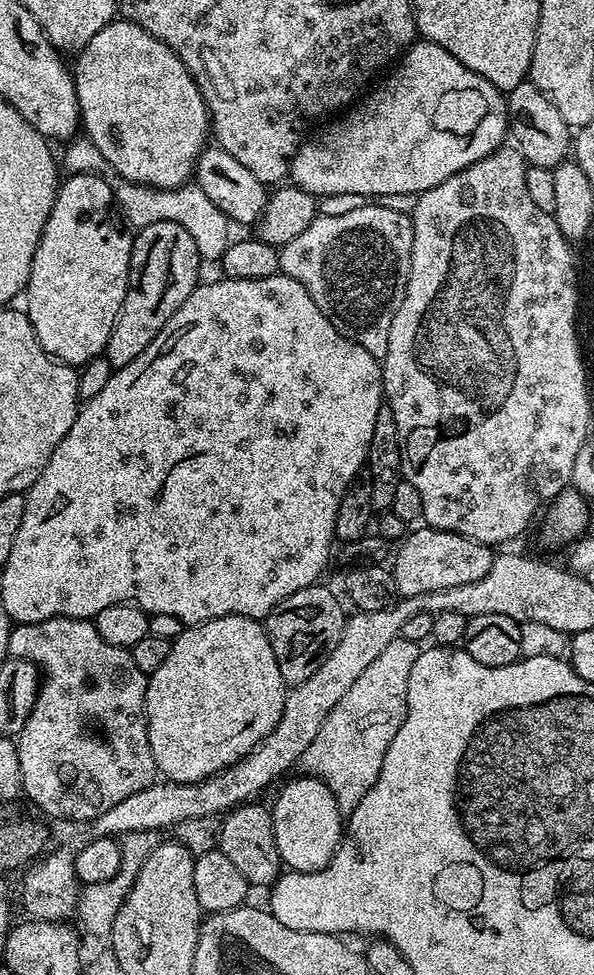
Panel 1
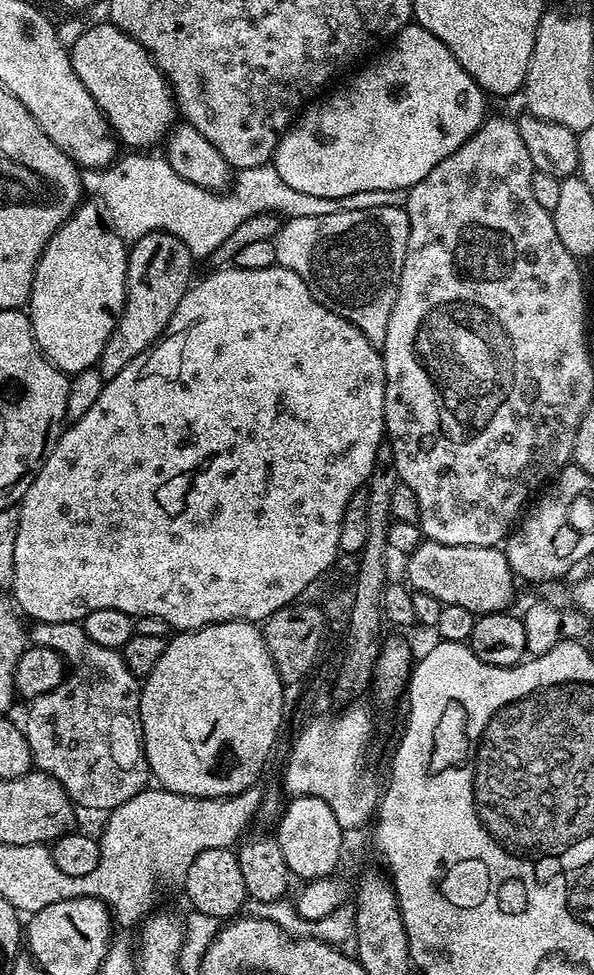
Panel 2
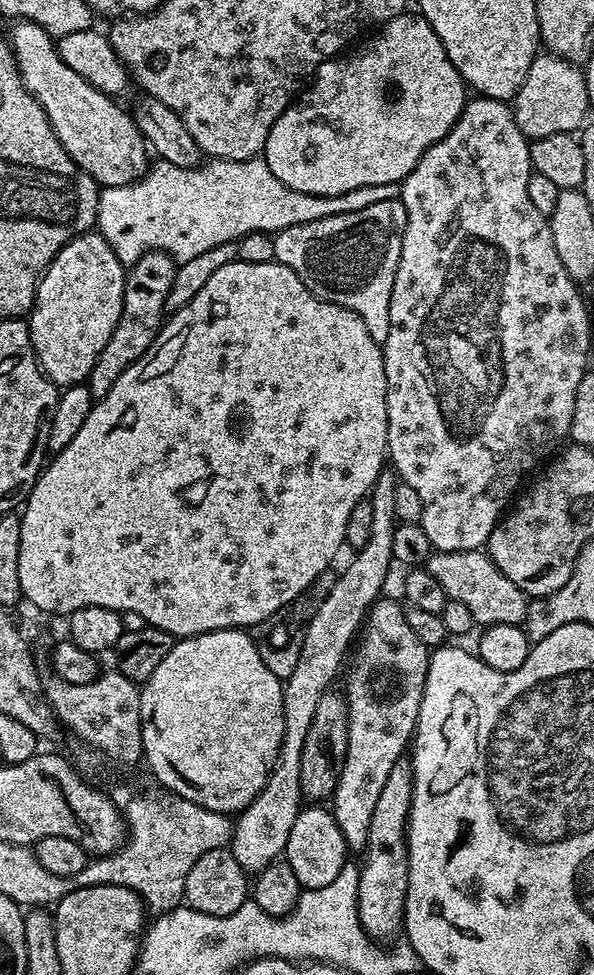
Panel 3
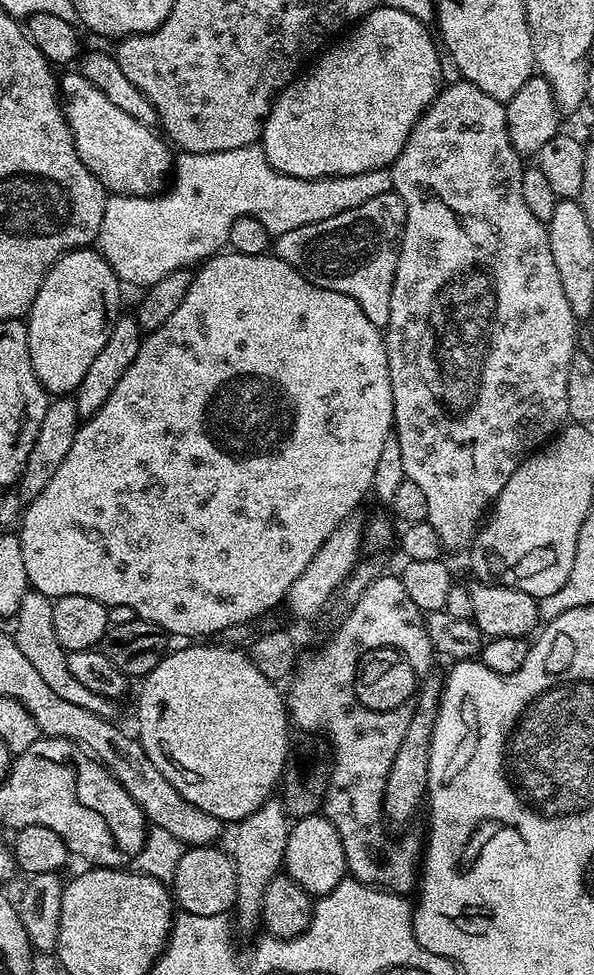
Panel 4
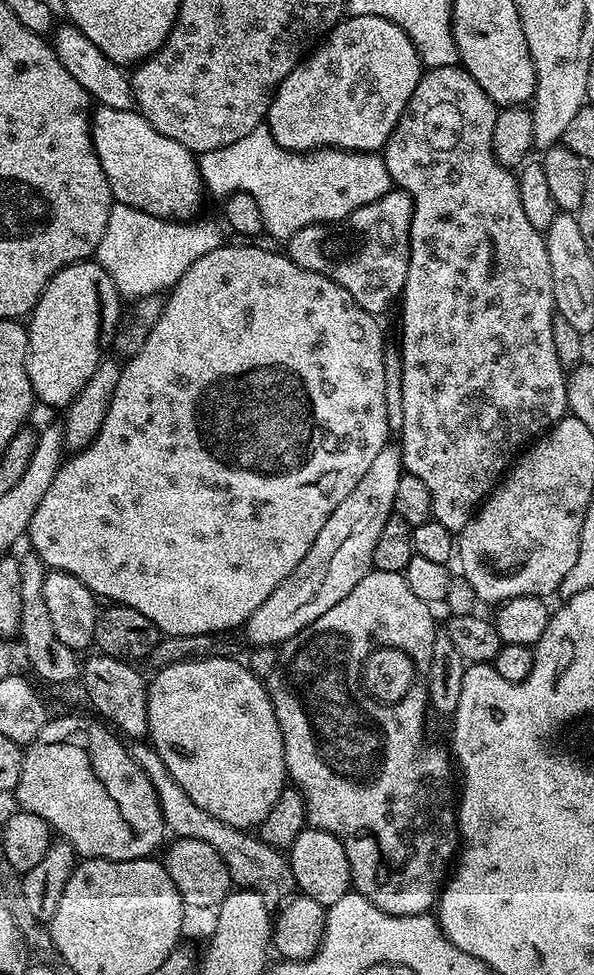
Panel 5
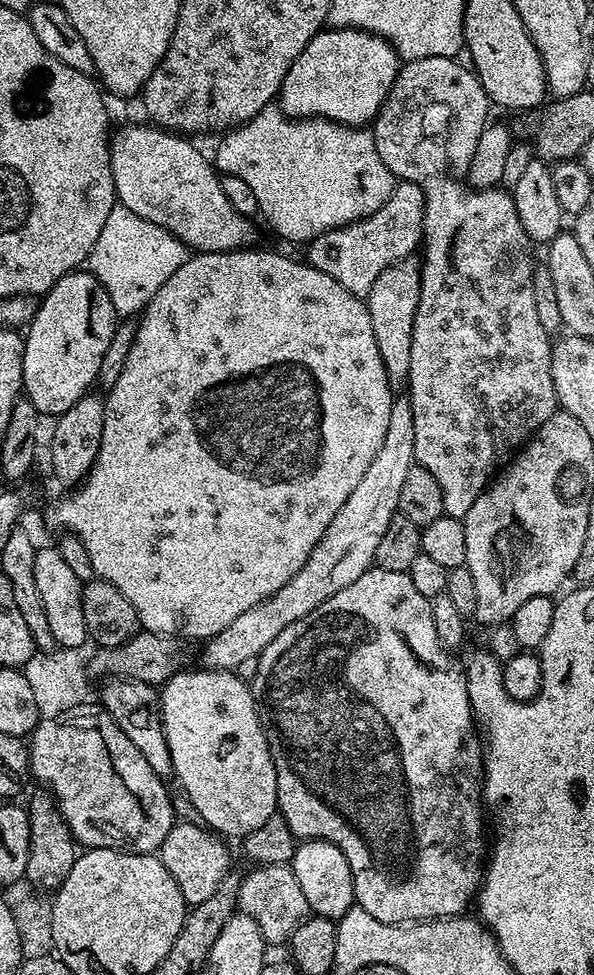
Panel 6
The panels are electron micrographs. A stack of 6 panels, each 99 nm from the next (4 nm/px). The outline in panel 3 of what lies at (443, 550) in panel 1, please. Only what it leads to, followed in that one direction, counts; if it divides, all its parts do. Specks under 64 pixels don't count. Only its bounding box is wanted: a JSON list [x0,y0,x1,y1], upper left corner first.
[427,551,529,625]

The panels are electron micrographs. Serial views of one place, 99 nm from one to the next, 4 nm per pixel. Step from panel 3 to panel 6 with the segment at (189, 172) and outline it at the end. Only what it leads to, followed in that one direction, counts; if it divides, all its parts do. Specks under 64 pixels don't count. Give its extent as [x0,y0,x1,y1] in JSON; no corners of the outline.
[86,102,398,318]

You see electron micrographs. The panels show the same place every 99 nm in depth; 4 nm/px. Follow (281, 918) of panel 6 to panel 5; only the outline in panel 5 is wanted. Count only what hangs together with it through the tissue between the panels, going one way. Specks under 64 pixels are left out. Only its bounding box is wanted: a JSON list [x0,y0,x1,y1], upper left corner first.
[131,742,297,906]

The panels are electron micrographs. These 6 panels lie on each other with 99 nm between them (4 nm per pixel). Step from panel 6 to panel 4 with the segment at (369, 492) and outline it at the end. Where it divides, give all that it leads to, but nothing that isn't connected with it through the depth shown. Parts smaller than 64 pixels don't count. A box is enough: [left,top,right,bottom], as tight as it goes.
[286,518,364,620]

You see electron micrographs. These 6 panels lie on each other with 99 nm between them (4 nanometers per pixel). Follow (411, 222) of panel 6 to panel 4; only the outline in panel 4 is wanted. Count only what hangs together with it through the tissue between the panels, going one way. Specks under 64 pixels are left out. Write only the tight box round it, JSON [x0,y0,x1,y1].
[274,190,405,330]

